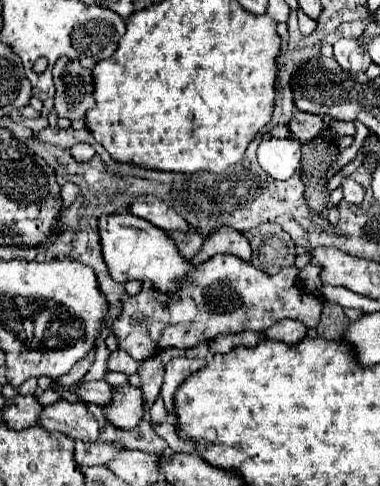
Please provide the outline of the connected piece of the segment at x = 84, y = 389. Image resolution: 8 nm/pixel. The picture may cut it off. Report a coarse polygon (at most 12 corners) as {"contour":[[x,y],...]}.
{"contour":[[104,380],[78,382],[74,394],[82,402],[104,406],[112,388]]}

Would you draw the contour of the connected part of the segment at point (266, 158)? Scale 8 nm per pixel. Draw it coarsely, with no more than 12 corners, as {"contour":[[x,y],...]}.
{"contour":[[262,140],[258,164],[272,180],[300,168],[296,140]]}

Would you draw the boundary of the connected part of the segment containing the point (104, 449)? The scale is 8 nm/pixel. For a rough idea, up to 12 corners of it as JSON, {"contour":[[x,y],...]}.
{"contour":[[74,442],[80,466],[110,462],[122,448],[106,442]]}

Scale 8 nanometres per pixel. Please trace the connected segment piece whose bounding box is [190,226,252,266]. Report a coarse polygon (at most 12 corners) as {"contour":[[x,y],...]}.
{"contour":[[222,226],[212,230],[194,266],[212,256],[234,254],[246,262],[252,254],[242,232]]}

